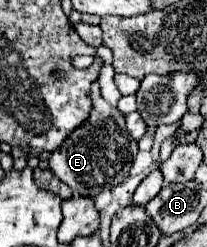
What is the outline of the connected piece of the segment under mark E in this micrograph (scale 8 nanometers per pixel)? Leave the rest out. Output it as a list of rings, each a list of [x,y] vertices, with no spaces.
[[[94,83],[90,99],[90,117],[80,127],[76,127],[48,159],[52,173],[74,191],[74,197],[96,197],[100,191],[118,185],[128,175],[132,159],[138,151],[138,145],[130,133],[118,127],[118,109],[102,99],[98,83]]]

